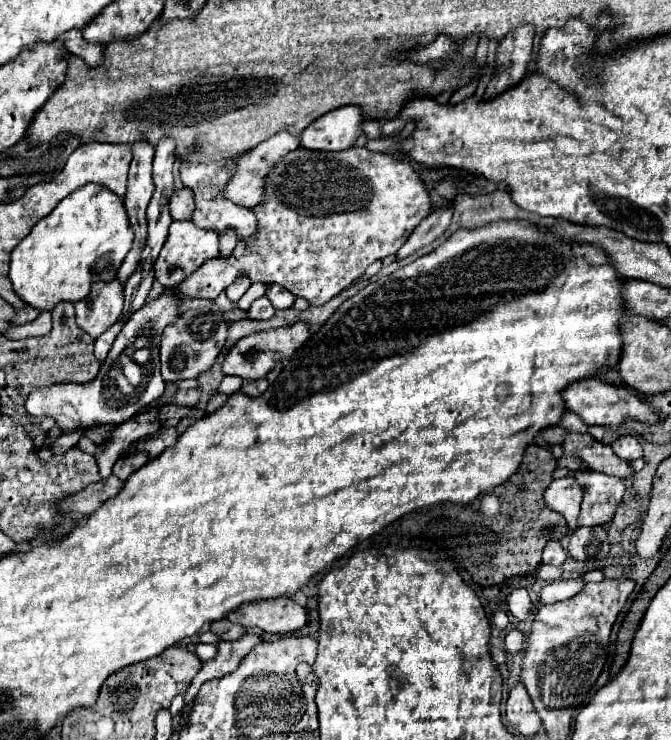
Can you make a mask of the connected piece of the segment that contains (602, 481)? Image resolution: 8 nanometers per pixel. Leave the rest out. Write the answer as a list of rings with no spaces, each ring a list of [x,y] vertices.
[[[582,465],[574,477],[584,489],[580,525],[594,527],[612,521],[626,489],[622,479],[592,471],[586,465]]]

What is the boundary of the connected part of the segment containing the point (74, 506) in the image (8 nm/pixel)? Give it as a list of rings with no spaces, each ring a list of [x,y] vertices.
[[[110,475],[108,479],[102,479],[98,483],[92,483],[88,489],[80,491],[78,495],[66,499],[60,503],[62,511],[80,511],[86,515],[92,515],[104,501],[108,501],[110,497],[116,497],[120,493],[120,489],[124,487],[124,481]]]

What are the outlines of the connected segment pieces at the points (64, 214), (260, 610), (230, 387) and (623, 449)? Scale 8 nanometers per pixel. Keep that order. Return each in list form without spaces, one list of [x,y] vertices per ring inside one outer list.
[[[86,185],[86,189],[78,189],[78,193],[70,193],[70,197],[62,199],[62,203],[48,217],[38,221],[30,235],[16,245],[10,259],[8,279],[12,281],[14,293],[26,305],[38,311],[52,311],[62,301],[76,303],[86,297],[94,281],[112,281],[120,263],[130,251],[132,239],[132,225],[128,221],[122,199],[118,199],[114,193],[110,193],[110,189],[102,185]]]
[[[276,597],[240,605],[226,619],[242,627],[258,627],[266,633],[290,633],[306,623],[306,611],[290,597]]]
[[[224,377],[220,387],[218,387],[218,391],[224,393],[224,395],[232,395],[232,393],[240,391],[240,387],[242,387],[242,379],[240,377]]]
[[[622,435],[616,443],[612,443],[612,449],[620,459],[626,459],[626,461],[634,461],[642,457],[642,445],[638,443],[636,437],[630,437],[630,435]]]

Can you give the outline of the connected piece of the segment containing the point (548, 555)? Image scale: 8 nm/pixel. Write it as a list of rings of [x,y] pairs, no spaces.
[[[550,539],[546,549],[544,549],[542,563],[546,563],[546,565],[562,565],[566,559],[568,559],[568,555],[566,555],[562,543],[556,541],[556,539]]]

